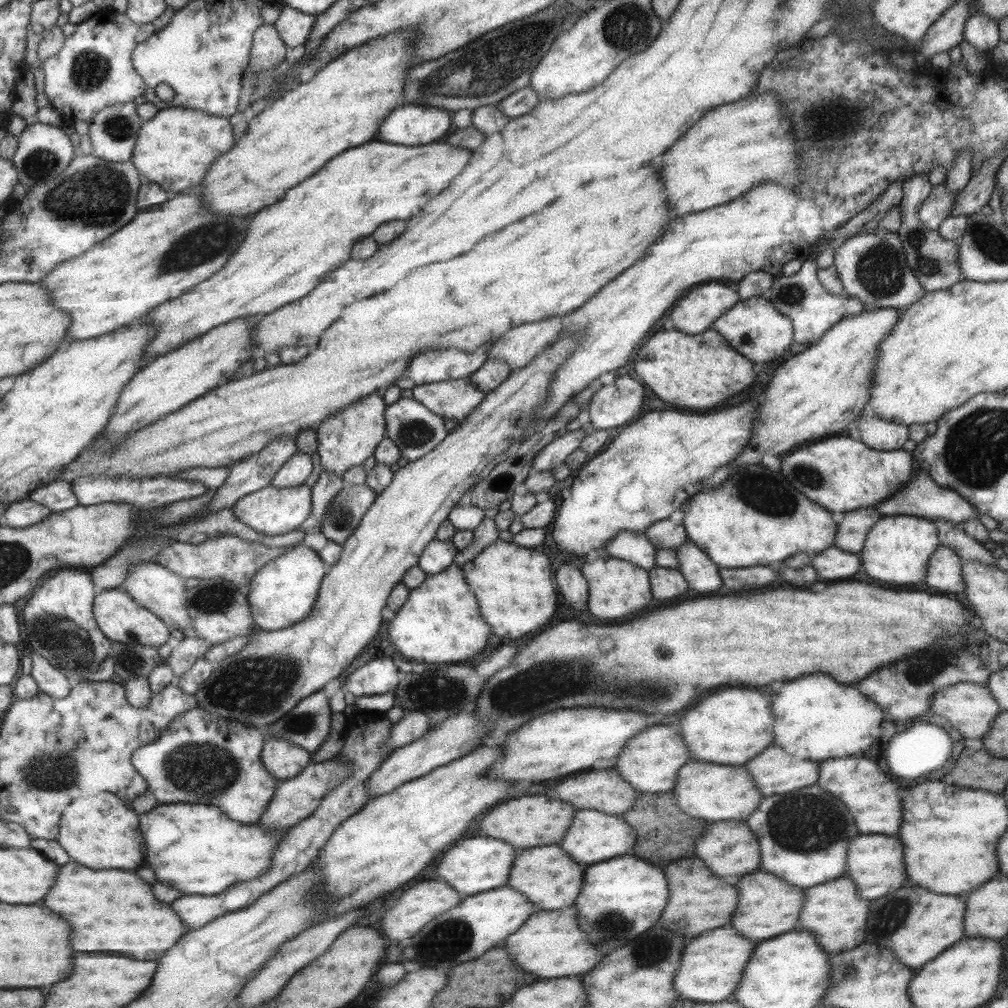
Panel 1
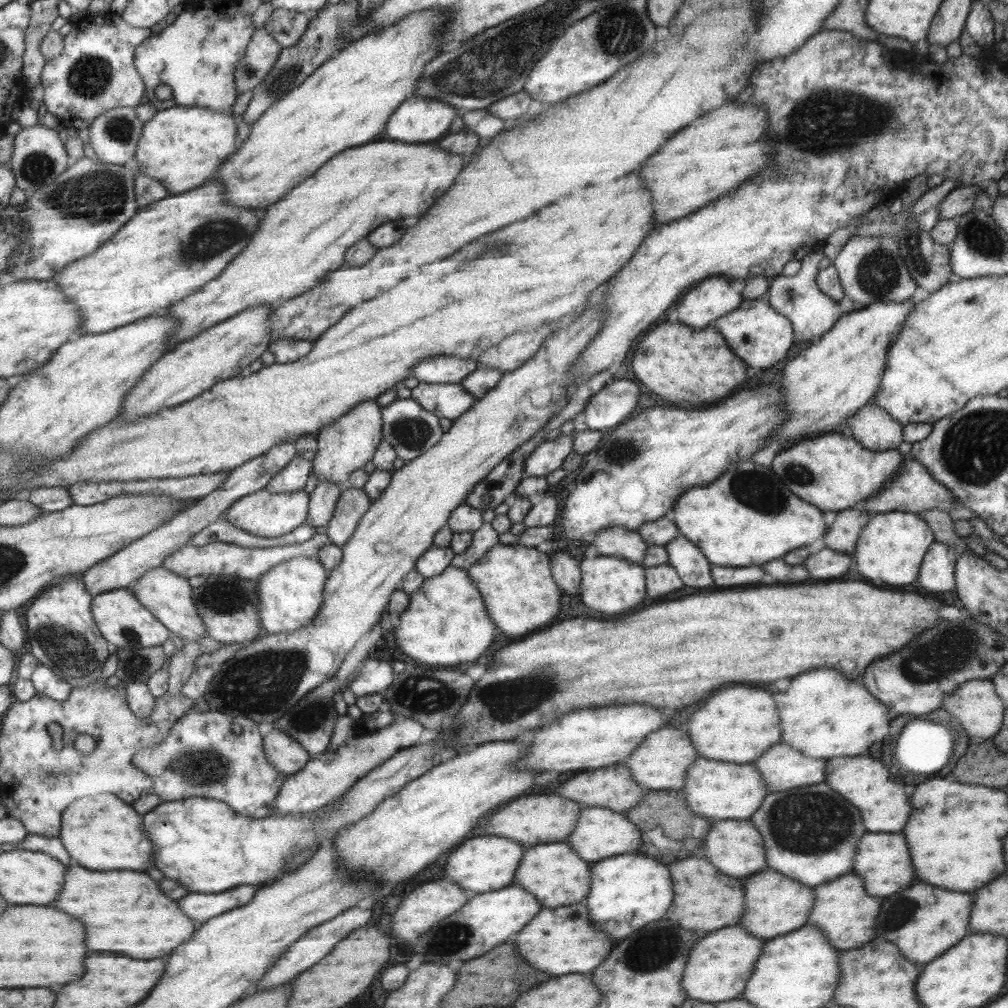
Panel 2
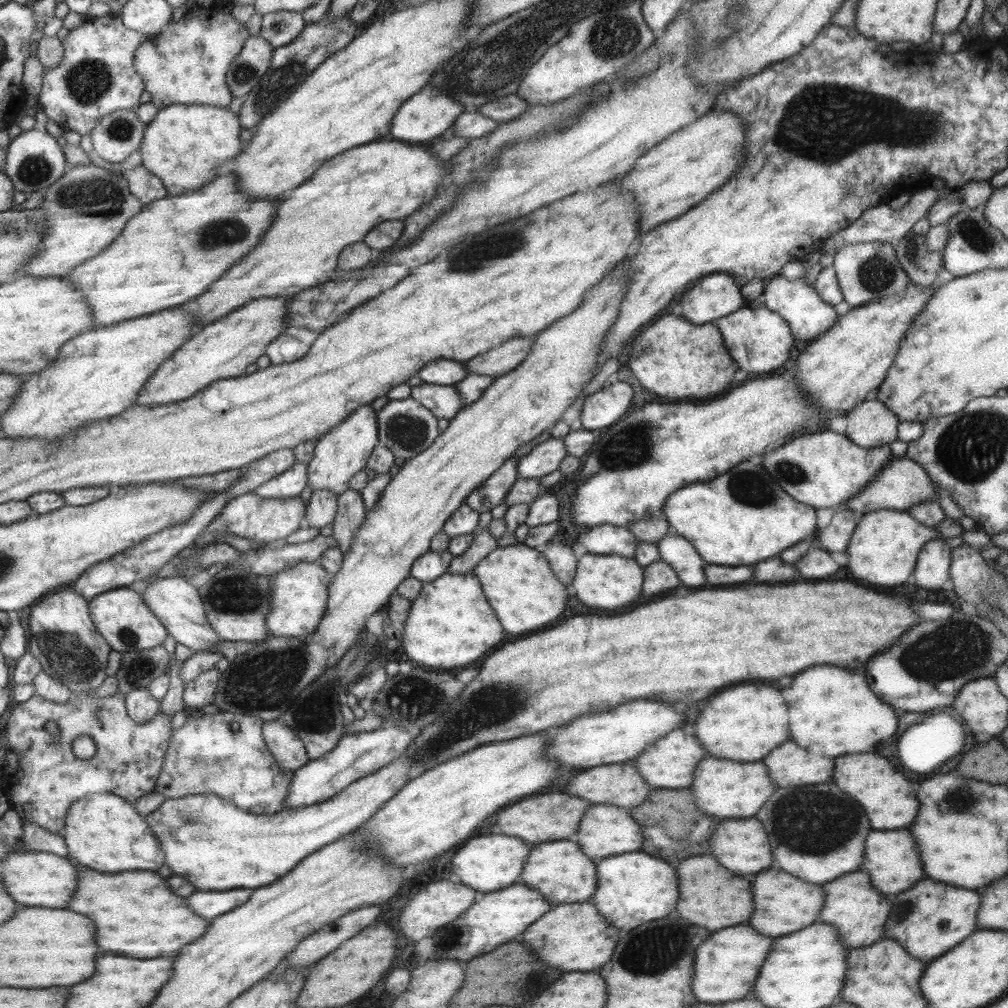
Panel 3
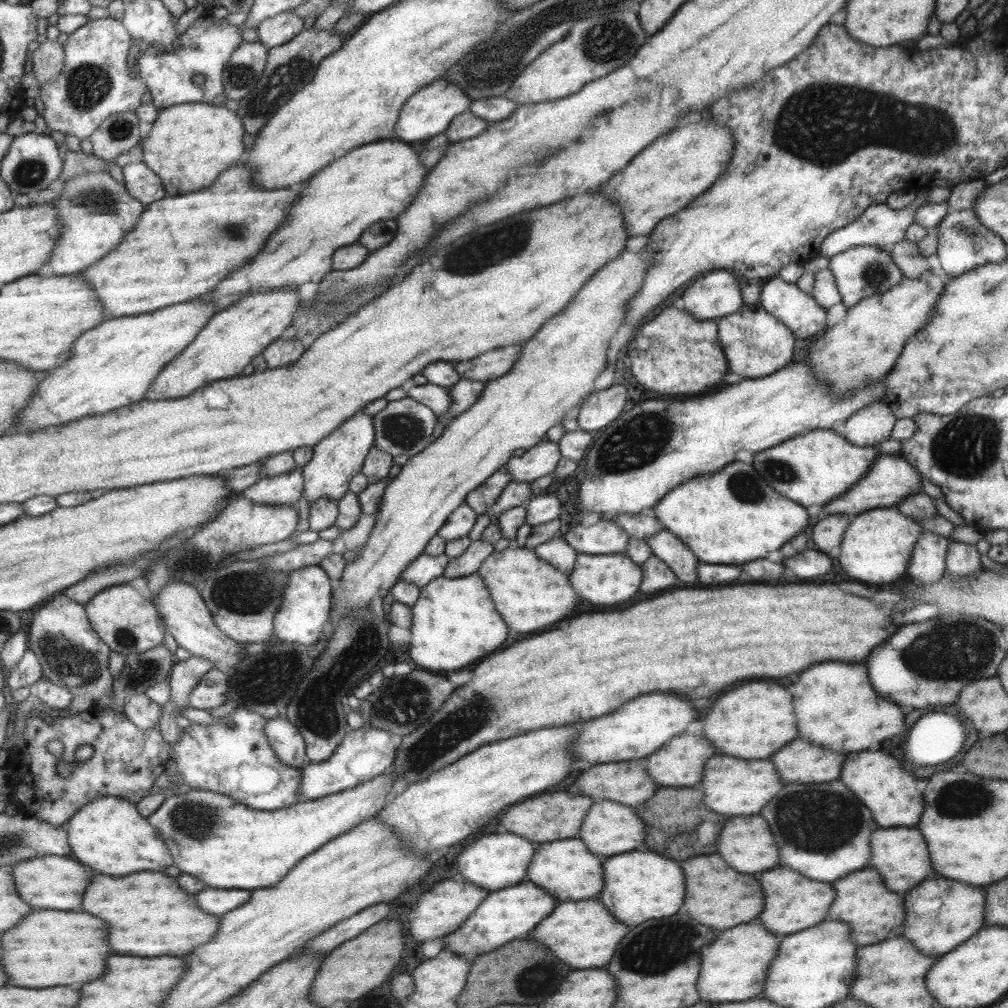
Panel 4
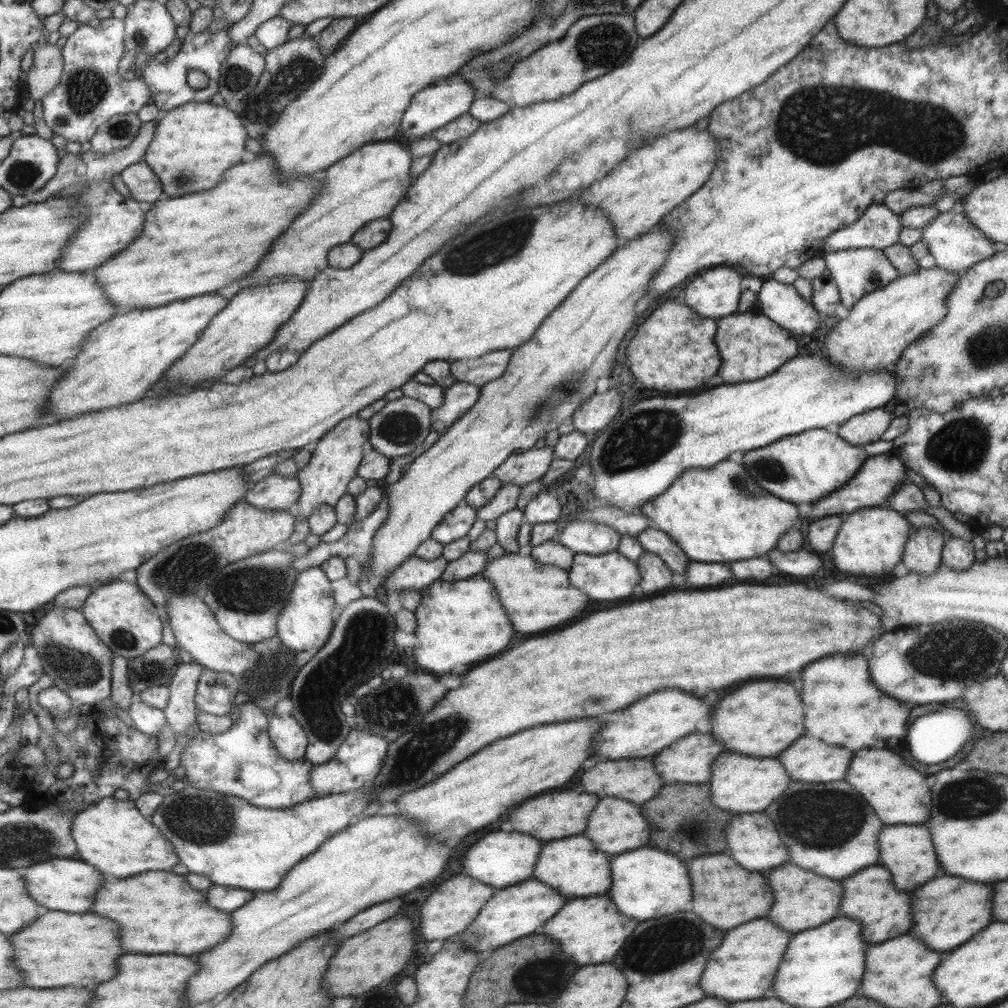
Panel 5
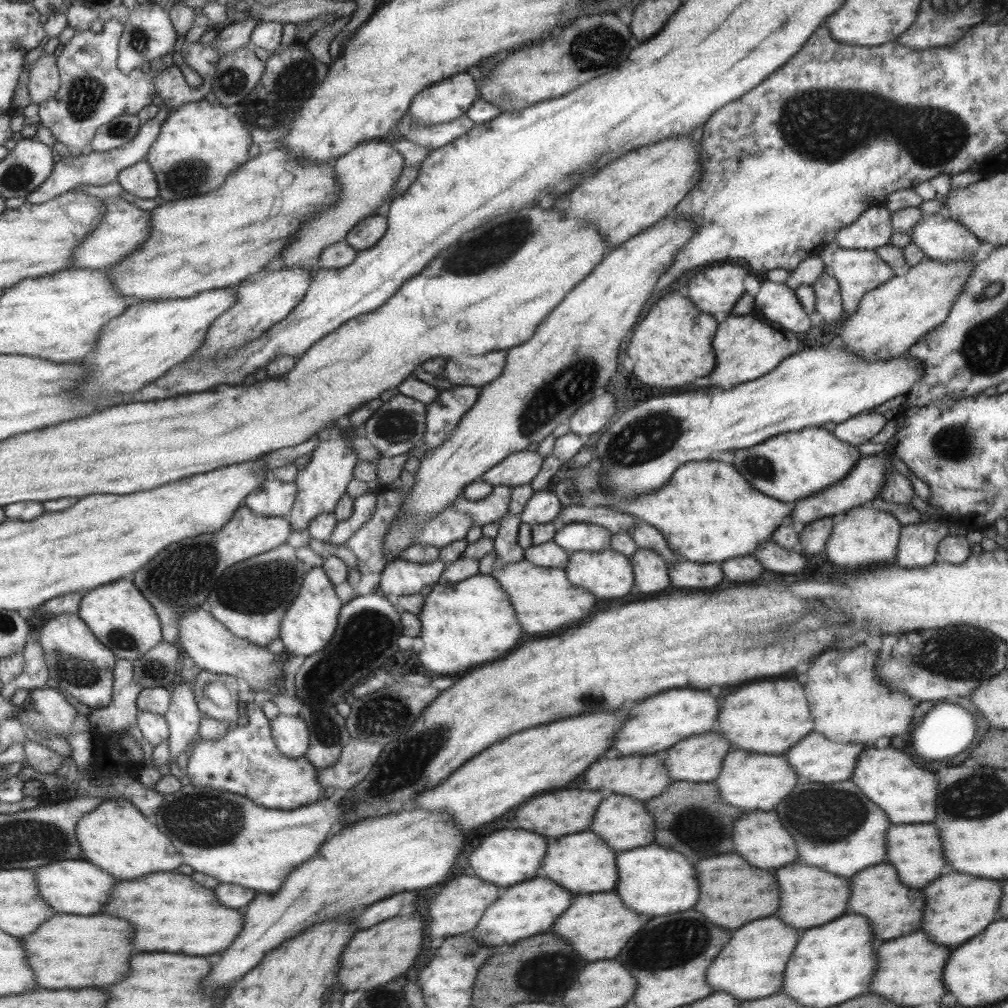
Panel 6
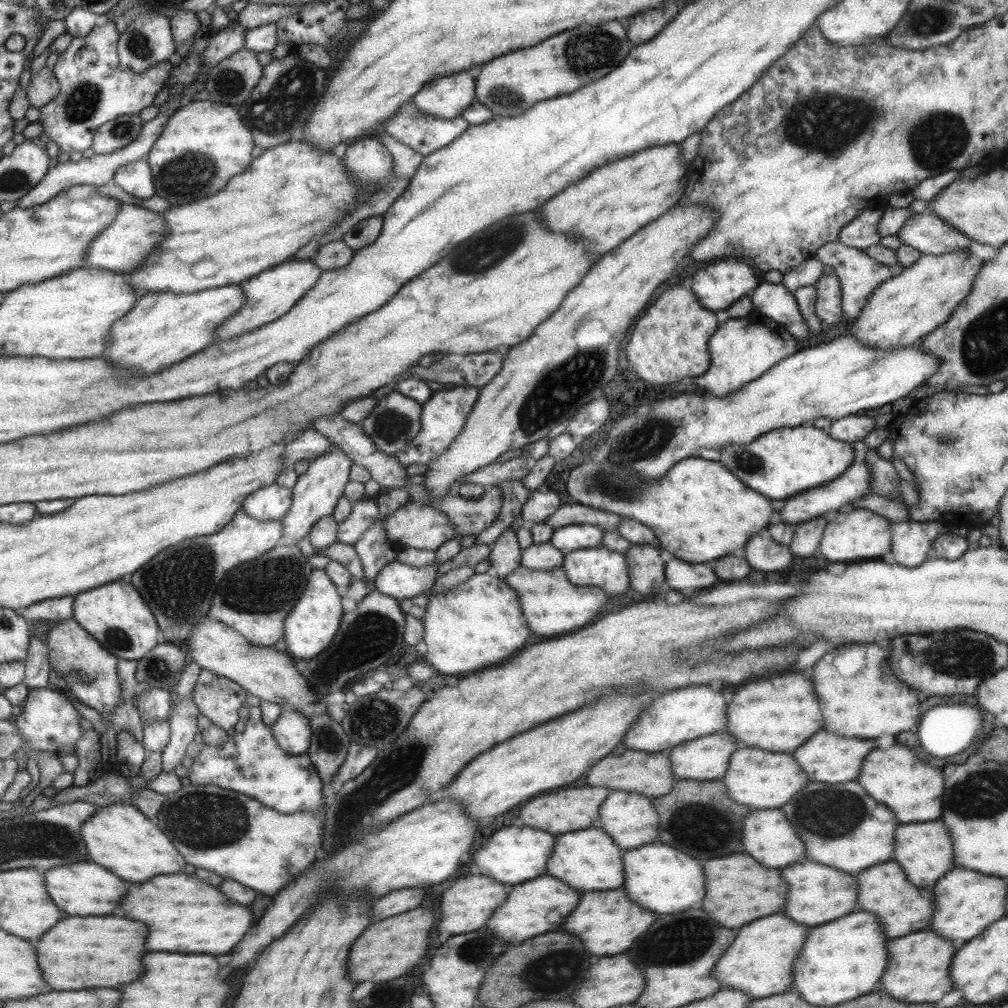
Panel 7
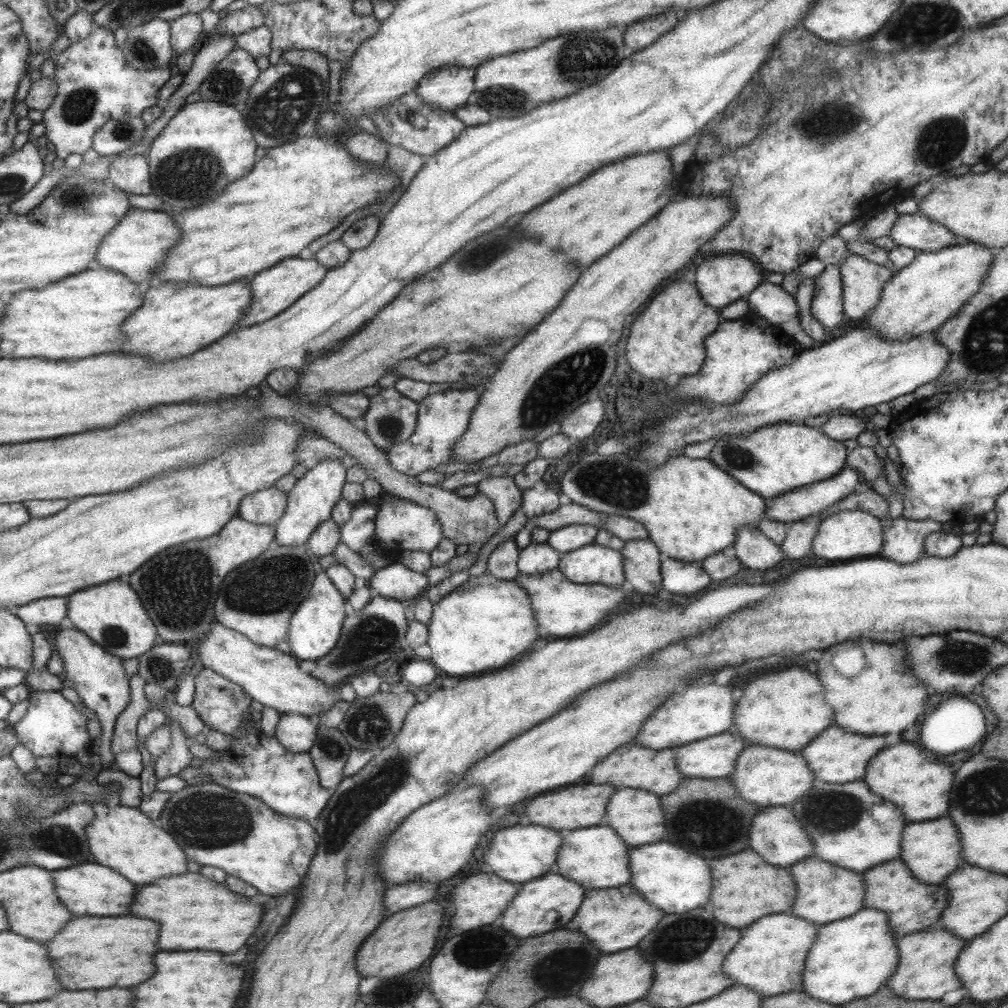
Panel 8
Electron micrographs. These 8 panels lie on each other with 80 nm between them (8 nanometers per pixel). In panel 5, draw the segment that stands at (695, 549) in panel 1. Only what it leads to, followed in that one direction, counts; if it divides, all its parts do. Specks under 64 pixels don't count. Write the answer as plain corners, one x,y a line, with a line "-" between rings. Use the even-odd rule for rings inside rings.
650,526
635,537
645,551
656,554
675,576
683,575
689,560
685,553
667,537
667,534

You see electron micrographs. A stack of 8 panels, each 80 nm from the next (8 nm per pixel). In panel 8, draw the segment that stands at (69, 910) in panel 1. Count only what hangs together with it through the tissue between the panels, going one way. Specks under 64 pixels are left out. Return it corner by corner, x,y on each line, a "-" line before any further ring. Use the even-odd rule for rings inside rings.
187,872
143,886
137,894
133,914
163,924
159,938
163,950
221,950
225,954
235,954
247,946
247,940
259,926
263,906
233,894
225,884
213,882
201,872

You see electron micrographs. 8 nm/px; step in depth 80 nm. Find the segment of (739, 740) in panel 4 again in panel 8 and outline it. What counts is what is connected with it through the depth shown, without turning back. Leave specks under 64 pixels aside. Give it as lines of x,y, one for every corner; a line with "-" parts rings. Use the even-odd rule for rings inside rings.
791,666
765,672
747,684
733,710
733,724
739,736
753,745
800,751
823,728
833,724
833,714
823,698
819,678
805,668

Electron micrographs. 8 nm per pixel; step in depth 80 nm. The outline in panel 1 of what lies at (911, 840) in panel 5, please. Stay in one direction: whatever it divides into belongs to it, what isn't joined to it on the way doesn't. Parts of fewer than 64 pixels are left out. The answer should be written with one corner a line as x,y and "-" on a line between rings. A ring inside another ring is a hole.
859,834
851,840
846,849
846,872
857,889
857,894
865,900
875,900
903,886
907,880
903,866
903,848
895,836
883,834

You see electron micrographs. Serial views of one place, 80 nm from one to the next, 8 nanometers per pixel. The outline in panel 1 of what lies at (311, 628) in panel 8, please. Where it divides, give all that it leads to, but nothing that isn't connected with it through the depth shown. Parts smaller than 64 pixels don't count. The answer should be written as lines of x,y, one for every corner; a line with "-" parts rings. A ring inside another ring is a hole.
304,542
289,548
281,556
267,562
249,582
248,603
256,630
271,632
289,629
303,621
314,607
321,579
328,572
328,567

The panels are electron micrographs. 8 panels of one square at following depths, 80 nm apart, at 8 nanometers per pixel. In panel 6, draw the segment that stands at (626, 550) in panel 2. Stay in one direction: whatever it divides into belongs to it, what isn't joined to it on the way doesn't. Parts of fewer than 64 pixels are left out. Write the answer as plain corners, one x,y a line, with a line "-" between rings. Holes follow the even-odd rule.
571,522
557,527
552,542
569,554
575,551
595,552
608,548
611,534
603,526
585,522

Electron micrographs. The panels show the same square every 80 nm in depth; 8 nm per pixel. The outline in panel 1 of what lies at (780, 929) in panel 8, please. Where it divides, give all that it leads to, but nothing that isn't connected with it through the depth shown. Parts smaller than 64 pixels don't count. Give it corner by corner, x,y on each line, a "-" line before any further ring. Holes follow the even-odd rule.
729,924
717,930
707,930
705,934
701,934
699,938
693,938
685,946
679,972
675,974
675,980
673,980
673,986
675,986
673,990
677,992
677,996
695,1002
713,1003
729,1000
735,988
739,986
743,968
753,952
753,946
755,946
753,940
743,938

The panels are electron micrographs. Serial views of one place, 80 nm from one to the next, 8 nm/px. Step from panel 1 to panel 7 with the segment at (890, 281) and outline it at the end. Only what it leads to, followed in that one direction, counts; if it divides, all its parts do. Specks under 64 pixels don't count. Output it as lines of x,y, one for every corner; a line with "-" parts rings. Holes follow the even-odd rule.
837,239
822,244
816,251
816,257
824,264
826,269
836,274
840,284
841,308
846,316
855,318
859,316
861,309
864,308
871,293
884,280
891,278
893,272
888,266
869,258
859,249
844,245

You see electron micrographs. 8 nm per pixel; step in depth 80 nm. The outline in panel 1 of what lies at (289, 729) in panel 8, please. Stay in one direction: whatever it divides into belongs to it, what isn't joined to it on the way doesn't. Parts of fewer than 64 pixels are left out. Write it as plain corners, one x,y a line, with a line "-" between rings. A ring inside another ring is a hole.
270,736
262,744
262,762
283,782
302,772
311,760
310,751
287,739

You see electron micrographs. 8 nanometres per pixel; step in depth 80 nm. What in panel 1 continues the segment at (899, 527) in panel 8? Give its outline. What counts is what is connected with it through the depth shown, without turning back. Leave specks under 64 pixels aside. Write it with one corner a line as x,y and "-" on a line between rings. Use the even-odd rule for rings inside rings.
937,545
927,559
927,572
923,582
929,588
942,593
959,592
964,589
961,580
962,559
952,548

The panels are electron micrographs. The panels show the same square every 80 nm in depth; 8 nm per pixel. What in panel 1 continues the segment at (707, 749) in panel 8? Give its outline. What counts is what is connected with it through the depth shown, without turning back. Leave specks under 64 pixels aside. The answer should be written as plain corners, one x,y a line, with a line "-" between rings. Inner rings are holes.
653,724
632,736
623,745
613,767
637,792
665,793
673,790
679,769
690,758
689,749
675,728

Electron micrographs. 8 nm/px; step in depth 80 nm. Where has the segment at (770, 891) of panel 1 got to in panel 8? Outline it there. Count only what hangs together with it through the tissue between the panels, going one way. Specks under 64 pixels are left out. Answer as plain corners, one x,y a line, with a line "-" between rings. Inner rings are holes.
811,854
789,867
789,872
797,884
797,896
789,912
796,917
804,918
816,925
824,925
834,920
847,918
864,906
864,890
862,873
856,873
821,860

